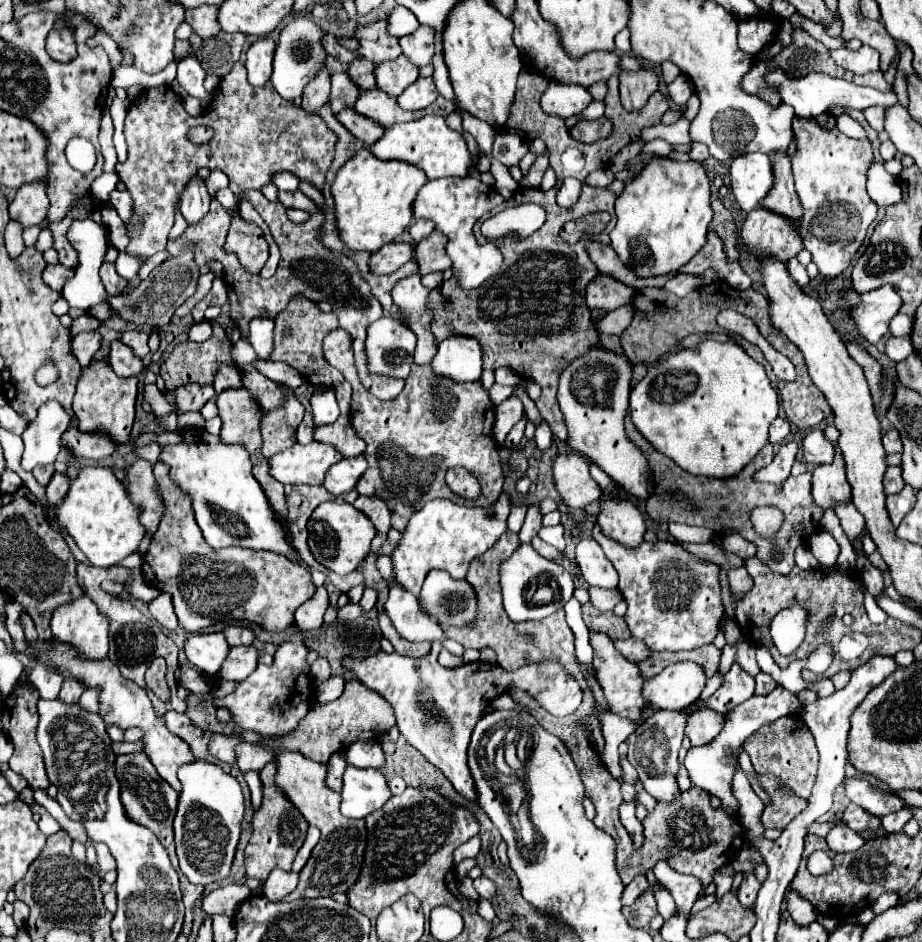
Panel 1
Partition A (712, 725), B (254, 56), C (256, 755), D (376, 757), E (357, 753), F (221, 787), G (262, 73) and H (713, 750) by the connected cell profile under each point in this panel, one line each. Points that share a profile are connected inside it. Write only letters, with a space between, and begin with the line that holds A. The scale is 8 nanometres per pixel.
A
B G
C
D E
F
H

